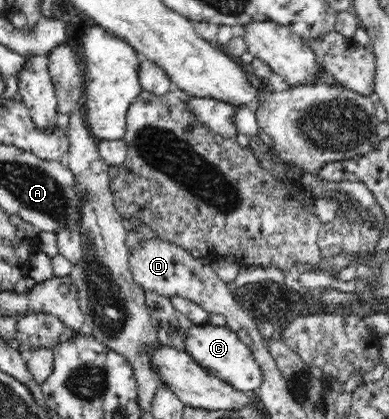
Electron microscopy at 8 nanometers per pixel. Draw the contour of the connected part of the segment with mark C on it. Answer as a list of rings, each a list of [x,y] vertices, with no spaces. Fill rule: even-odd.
[[[205,323],[189,327],[185,331],[185,351],[190,353],[207,373],[226,381],[239,391],[256,394],[265,381],[265,372],[259,366],[251,348],[241,341],[235,331],[226,326],[212,326]]]

